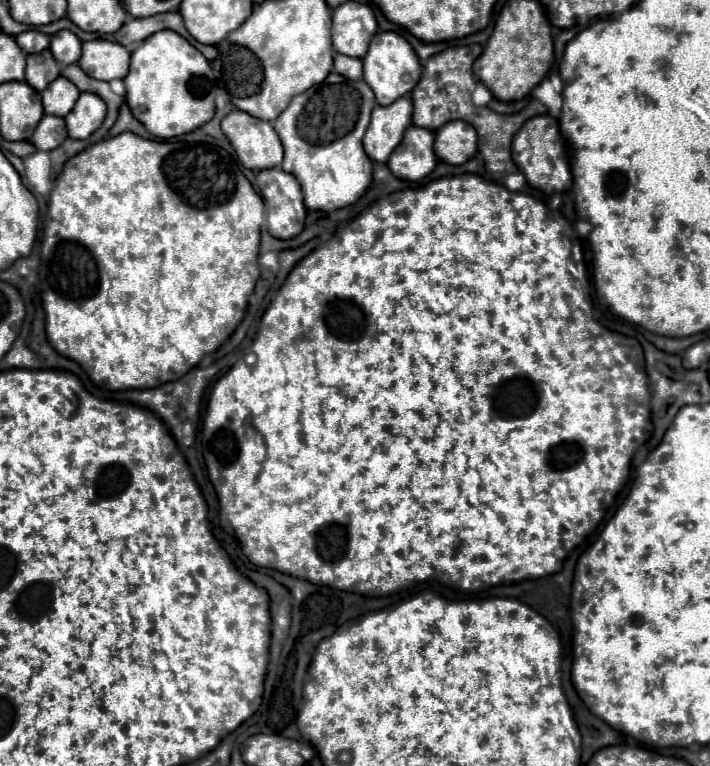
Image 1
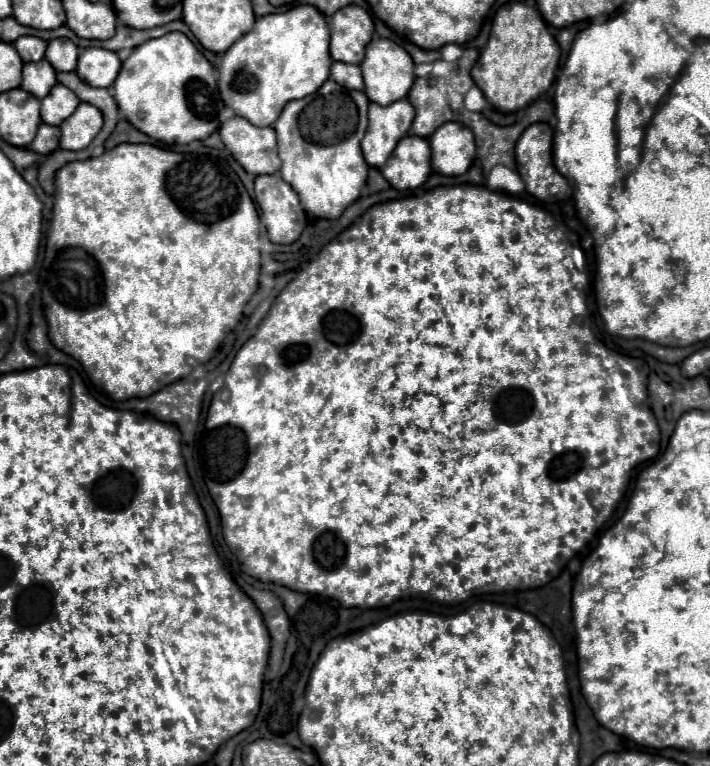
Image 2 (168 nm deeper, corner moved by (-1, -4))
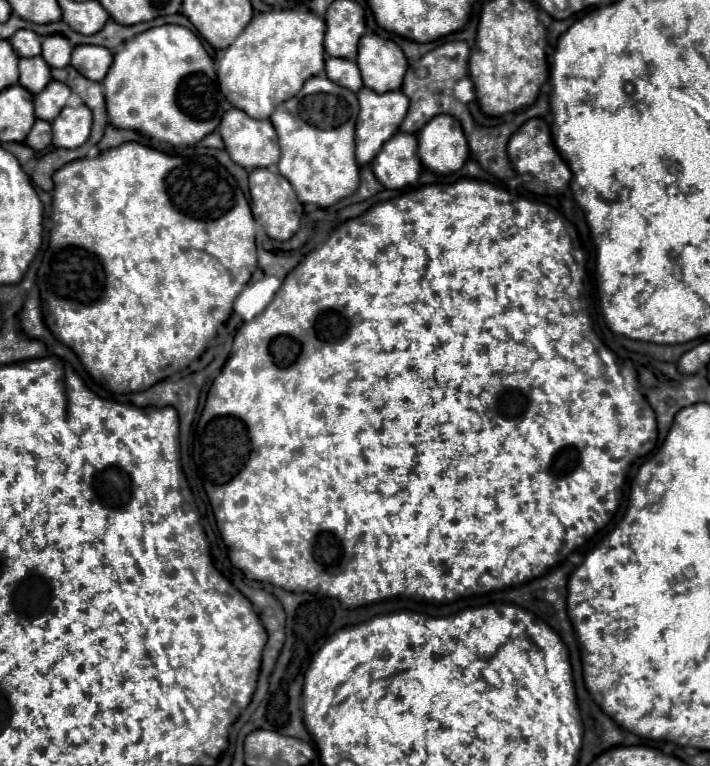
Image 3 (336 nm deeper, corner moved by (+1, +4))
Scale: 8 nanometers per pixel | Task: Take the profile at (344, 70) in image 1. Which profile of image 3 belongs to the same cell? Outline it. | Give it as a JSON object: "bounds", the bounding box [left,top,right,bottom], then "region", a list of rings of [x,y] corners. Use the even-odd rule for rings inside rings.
{"bounds":[325,58,363,92],"region":[[[327,58],[325,60],[325,74],[329,80],[335,80],[335,84],[343,84],[343,88],[351,88],[357,92],[363,82],[359,76],[359,68],[351,60],[339,60],[339,58]]]}

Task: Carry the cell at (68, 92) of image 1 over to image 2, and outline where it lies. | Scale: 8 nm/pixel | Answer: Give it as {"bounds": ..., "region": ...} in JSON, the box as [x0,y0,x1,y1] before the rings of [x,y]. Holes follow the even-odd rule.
{"bounds":[41,84,79,126],"region":[[[55,84],[49,92],[49,96],[45,96],[41,100],[41,120],[45,124],[59,126],[65,118],[69,118],[75,112],[77,104],[79,104],[79,100],[77,100],[75,92],[71,92],[63,84]]]}

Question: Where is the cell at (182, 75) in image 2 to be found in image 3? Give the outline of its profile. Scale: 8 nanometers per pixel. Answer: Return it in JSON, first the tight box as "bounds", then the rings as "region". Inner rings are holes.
{"bounds":[103,24,221,146],"region":[[[177,24],[149,28],[139,36],[127,40],[115,54],[113,64],[103,80],[103,94],[111,126],[123,130],[131,128],[157,142],[169,142],[171,146],[193,146],[201,142],[207,134],[217,130],[221,120],[217,116],[219,86],[213,60],[205,52],[199,38],[189,28]]]}

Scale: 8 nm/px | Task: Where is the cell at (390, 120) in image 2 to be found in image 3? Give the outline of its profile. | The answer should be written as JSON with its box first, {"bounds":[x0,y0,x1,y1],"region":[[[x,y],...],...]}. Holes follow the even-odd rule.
{"bounds":[355,88,409,164],"region":[[[361,88],[357,92],[359,98],[359,118],[357,118],[357,128],[355,128],[355,158],[357,164],[369,164],[379,148],[399,130],[399,124],[403,122],[407,108],[409,108],[409,100],[401,90],[395,92],[385,92],[385,94],[377,94],[369,88]]]}

